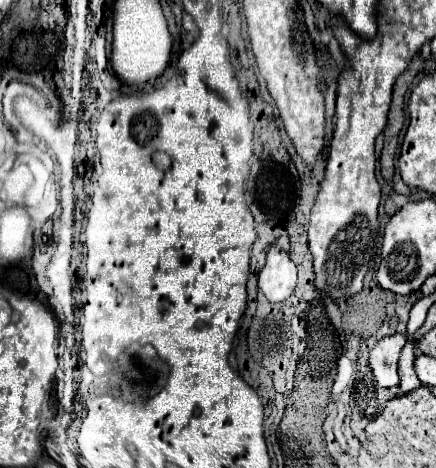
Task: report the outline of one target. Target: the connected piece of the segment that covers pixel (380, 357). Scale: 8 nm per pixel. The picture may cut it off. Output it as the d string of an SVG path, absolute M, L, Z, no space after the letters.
M392 334L386 336L384 340L378 340L368 356L368 364L372 368L372 374L376 378L376 382L382 388L392 388L398 386L400 376L398 376L398 358L400 352L406 344L406 334Z

